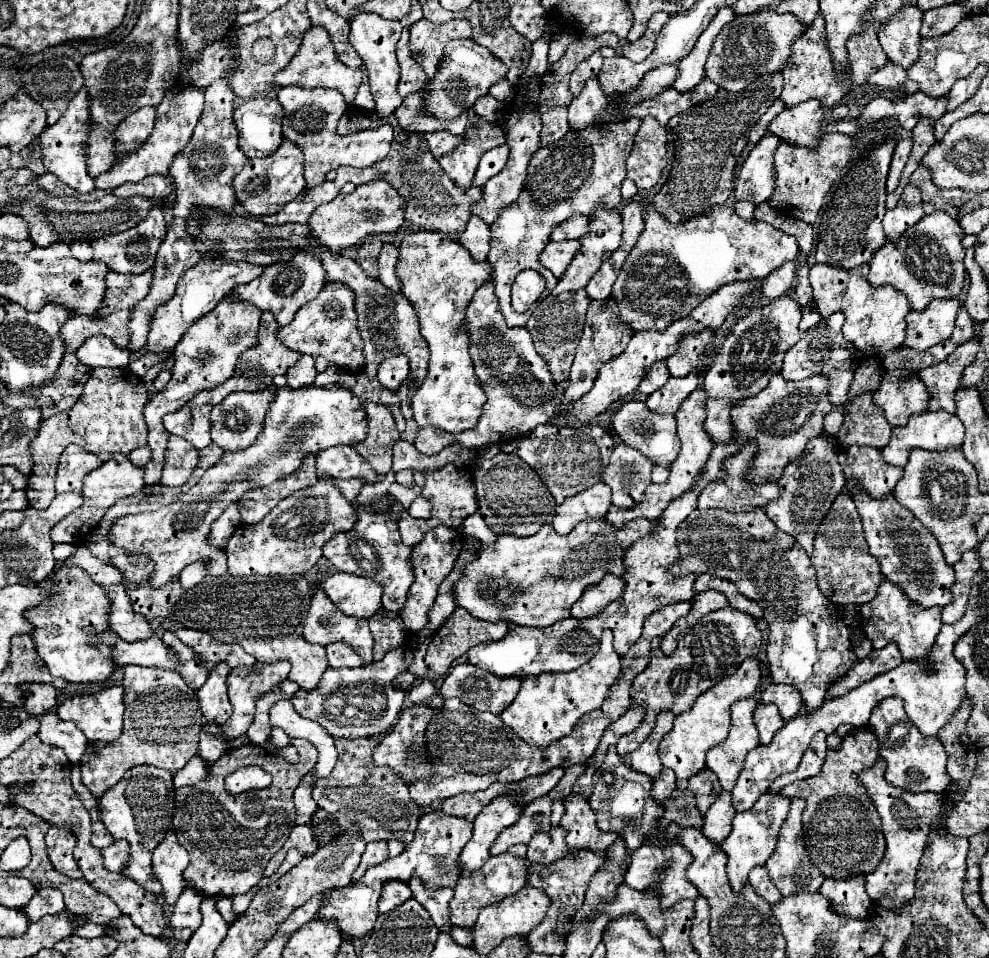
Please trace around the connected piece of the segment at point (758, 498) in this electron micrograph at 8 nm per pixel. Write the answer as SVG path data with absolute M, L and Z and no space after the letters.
M749 441L739 455L727 459L725 467L729 477L725 481L715 481L701 491L699 509L725 509L731 513L741 513L747 511L745 507L765 507L769 501L779 497L775 483L753 485L743 479L755 451L755 441Z

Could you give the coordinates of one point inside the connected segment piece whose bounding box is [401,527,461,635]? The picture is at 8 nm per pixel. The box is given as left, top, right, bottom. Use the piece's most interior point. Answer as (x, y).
(433, 559)

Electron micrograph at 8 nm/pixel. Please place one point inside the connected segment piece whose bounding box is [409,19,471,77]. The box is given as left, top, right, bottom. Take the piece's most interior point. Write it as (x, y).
(427, 41)

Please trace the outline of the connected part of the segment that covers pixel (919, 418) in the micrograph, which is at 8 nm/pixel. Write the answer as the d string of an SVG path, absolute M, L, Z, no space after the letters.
M927 411L927 413L921 413L921 415L913 415L909 419L909 423L905 427L893 427L893 435L891 435L891 441L889 445L883 449L883 459L889 463L889 465L897 465L897 467L903 467L907 463L907 457L909 457L909 451L913 447L921 447L921 449L929 449L929 451L937 451L937 449L949 449L949 447L961 447L963 443L963 425L961 421L947 413L947 411Z

